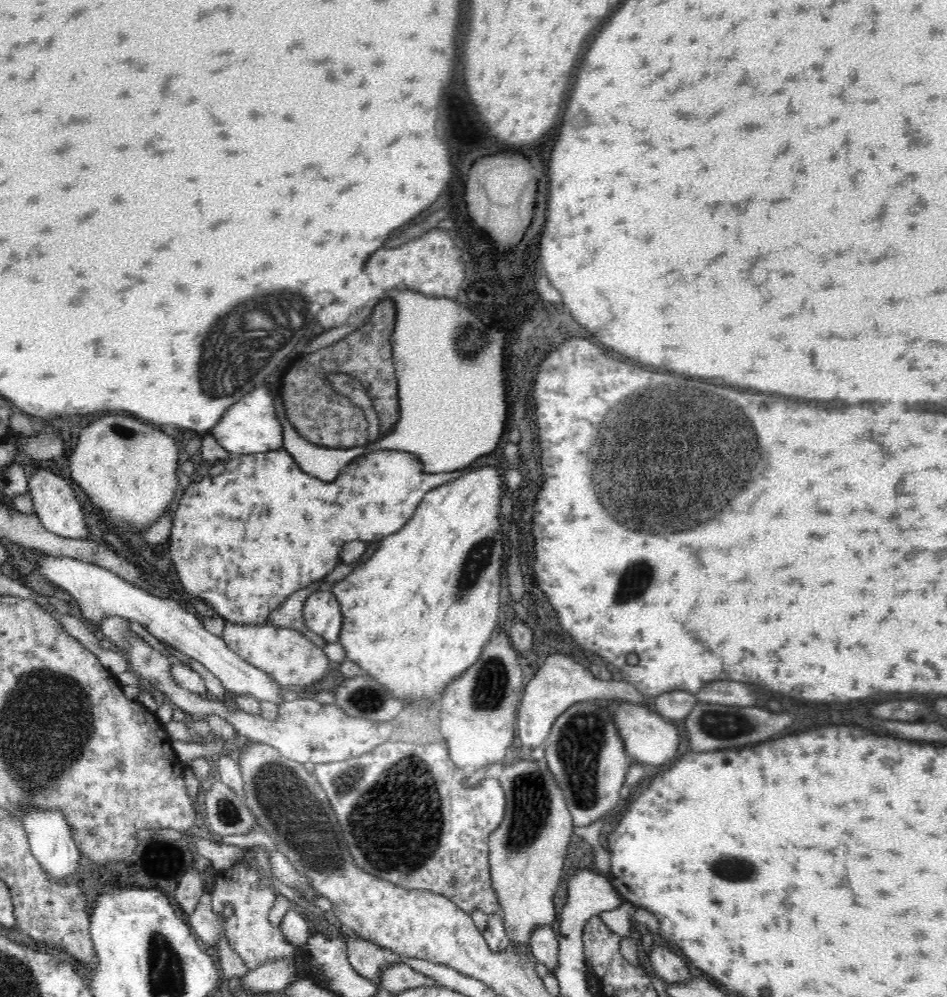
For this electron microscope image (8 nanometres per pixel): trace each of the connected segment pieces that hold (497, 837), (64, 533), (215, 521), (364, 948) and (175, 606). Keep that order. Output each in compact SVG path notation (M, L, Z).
M526 756L518 762L505 761L499 782L505 791L506 813L500 828L496 828L496 832L489 836L490 881L500 903L504 929L511 940L511 948L516 953L523 953L526 949L530 951L529 938L532 931L544 926L552 927L555 922L556 913L552 899L560 883L564 861L571 853L572 834L575 834L572 828L575 825L567 811L563 793L544 758L535 761Z
M37 470L28 480L29 494L33 500L35 515L40 519L46 530L64 538L87 539L89 536L84 513L76 493L68 480L47 470Z
M280 448L280 450L270 450L258 455L246 455L240 459L228 459L225 462L225 469L222 474L218 476L206 476L199 482L185 482L182 485L181 492L173 507L172 517L173 522L171 526L171 535L169 536L169 557L176 568L176 574L184 586L188 594L192 594L196 599L203 600L217 616L226 622L233 622L234 624L251 624L268 625L268 616L282 606L282 602L294 594L296 590L306 588L311 582L324 579L328 573L331 573L336 565L340 563L339 552L342 546L352 540L363 540L364 542L377 542L379 539L398 532L414 514L418 505L422 502L424 495L436 488L442 486L447 482L460 478L468 471L476 470L474 464L470 464L464 468L453 470L452 472L442 472L438 474L430 474L422 470L422 464L418 462L418 458L414 458L412 454L404 454L398 450L376 450L370 454L362 454L358 456L352 464L344 466L342 472L338 474L338 478L334 482L324 482L315 476L306 474L298 463L288 454L287 450Z
M341 929L338 934L341 934L345 939L350 965L358 971L358 974L370 980L374 979L382 968L388 968L388 966L405 961L405 956L352 935L345 929Z
M37 554L38 563L35 566L37 576L43 578L47 582L60 587L60 589L70 593L74 597L74 605L78 608L81 614L81 618L87 624L97 624L107 616L117 616L126 619L132 619L139 622L150 634L154 635L162 643L182 651L182 653L196 659L201 662L214 676L217 676L227 692L230 692L233 696L239 694L254 695L254 698L259 701L270 701L280 706L284 701L280 696L282 694L281 685L279 685L269 674L262 672L259 668L248 664L245 660L242 660L235 652L230 650L230 647L224 642L222 637L218 637L210 633L203 625L203 621L196 617L196 615L187 612L186 609L182 609L182 606L178 601L169 598L158 598L152 596L149 592L130 584L129 582L122 581L122 578L118 578L118 575L110 573L110 570L100 568L95 564L89 562L82 562L82 560L74 560L67 556L62 558L53 558L53 556L46 556L45 554Z

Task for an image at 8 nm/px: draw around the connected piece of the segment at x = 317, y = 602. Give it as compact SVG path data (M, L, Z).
M318 591L311 594L303 608L304 624L308 629L316 632L327 640L339 640L342 628L342 611L340 601L332 591Z

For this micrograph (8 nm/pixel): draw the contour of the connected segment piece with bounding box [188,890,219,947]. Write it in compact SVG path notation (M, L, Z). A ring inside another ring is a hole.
M208 890L202 892L198 906L188 916L188 924L200 940L216 947L216 941L219 938L219 924L212 908L211 893Z

